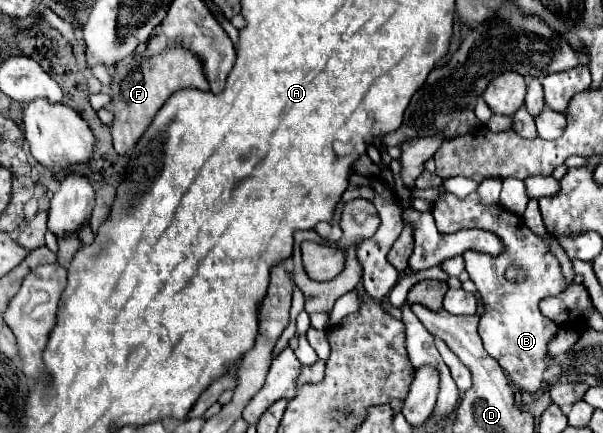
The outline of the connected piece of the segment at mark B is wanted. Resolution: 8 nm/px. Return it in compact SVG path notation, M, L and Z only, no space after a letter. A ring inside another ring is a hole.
M445 193L431 211L435 215L440 233L454 233L462 228L476 227L495 233L503 241L505 253L497 257L475 251L463 253L465 269L485 303L485 313L481 315L479 323L479 335L483 339L485 351L503 367L503 371L507 371L509 379L519 391L539 391L543 385L543 373L551 361L547 345L559 333L559 325L541 315L539 301L549 295L559 295L567 287L567 281L563 279L559 269L559 261L549 253L545 241L525 227L519 215L513 215L499 205L481 205L477 193L471 193L465 199L457 199L455 195ZM507 267L519 267L525 279L515 283L507 281Z

